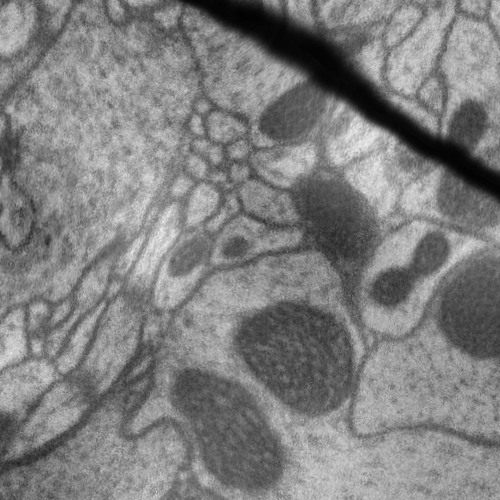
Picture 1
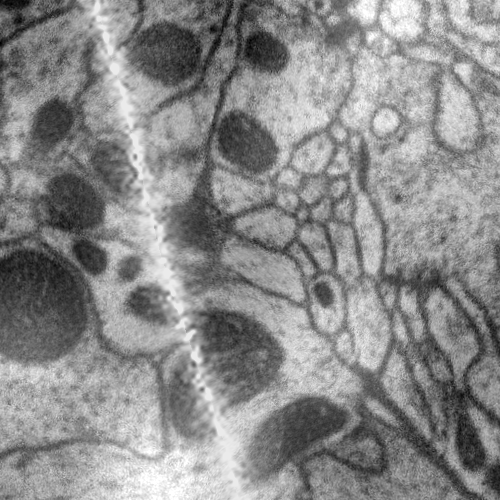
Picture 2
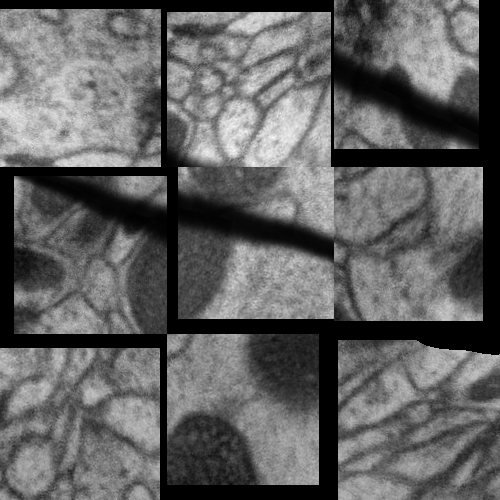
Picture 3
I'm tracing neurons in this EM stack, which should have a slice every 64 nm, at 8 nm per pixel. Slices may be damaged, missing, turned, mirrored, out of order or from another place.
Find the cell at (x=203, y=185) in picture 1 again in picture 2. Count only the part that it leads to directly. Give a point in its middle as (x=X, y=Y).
(x=314, y=236)

